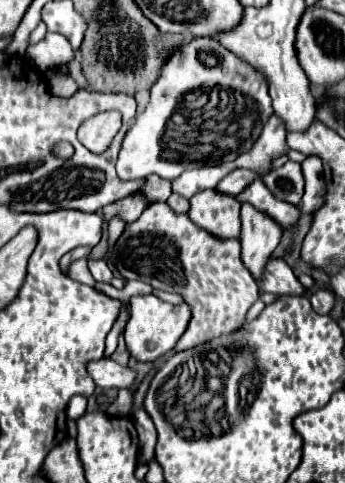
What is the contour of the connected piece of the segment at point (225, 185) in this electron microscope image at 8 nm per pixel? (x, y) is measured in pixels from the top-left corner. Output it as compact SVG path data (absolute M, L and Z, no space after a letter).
M232 170L218 182L218 186L214 190L220 194L236 196L236 192L240 192L240 188L244 188L244 184L248 184L248 180L256 180L256 178L260 178L260 176L252 176L252 172L244 172L244 170Z

